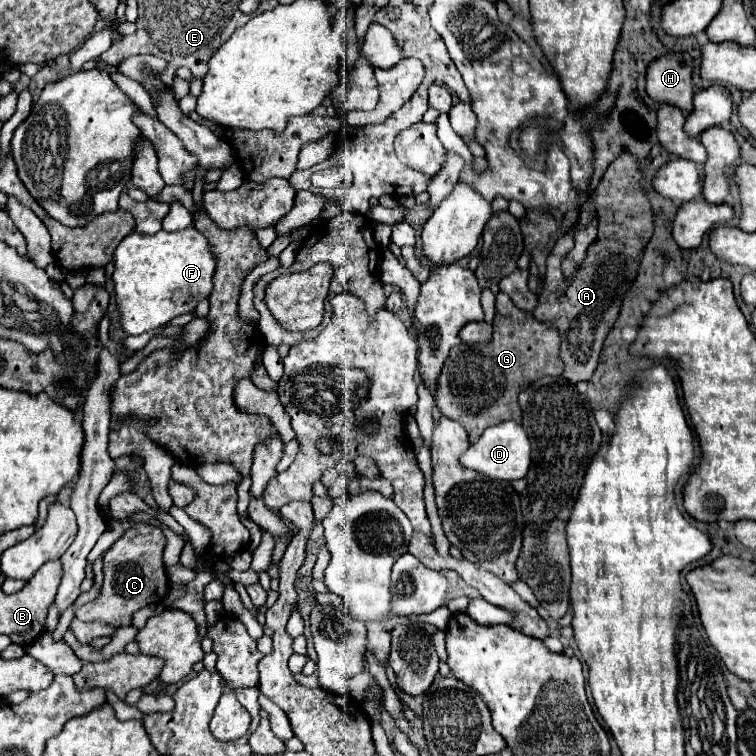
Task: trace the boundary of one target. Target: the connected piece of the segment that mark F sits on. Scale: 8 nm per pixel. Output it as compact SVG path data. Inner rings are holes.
M193 226L179 232L159 230L157 234L129 234L115 248L115 294L121 312L121 326L127 334L143 334L169 320L189 314L195 304L213 292L217 256L207 238Z

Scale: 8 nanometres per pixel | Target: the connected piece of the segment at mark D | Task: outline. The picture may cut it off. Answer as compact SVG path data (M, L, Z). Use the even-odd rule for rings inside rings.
M503 422L497 426L491 426L483 432L483 436L475 442L471 442L469 450L463 454L461 464L465 464L471 470L477 470L493 480L519 480L525 478L531 466L531 440L525 432L525 428L517 422Z

